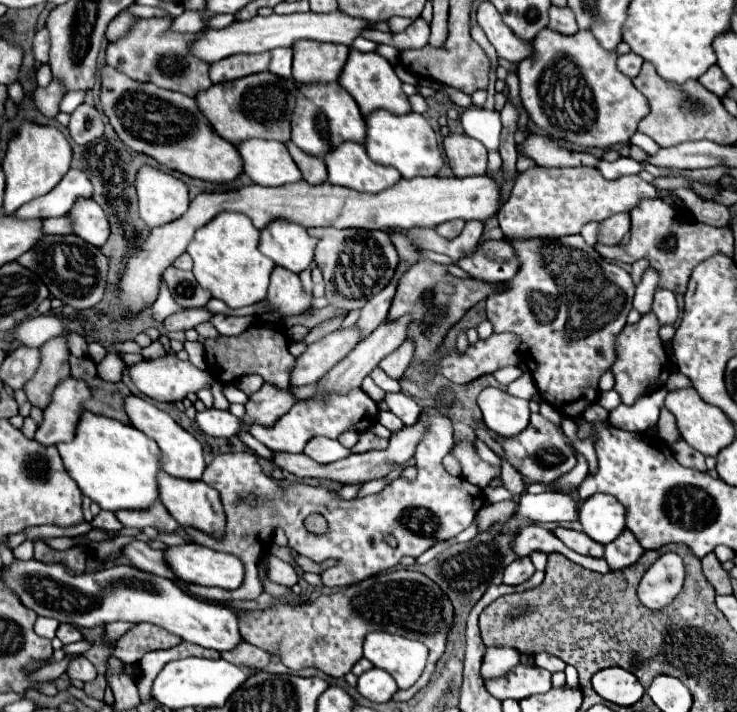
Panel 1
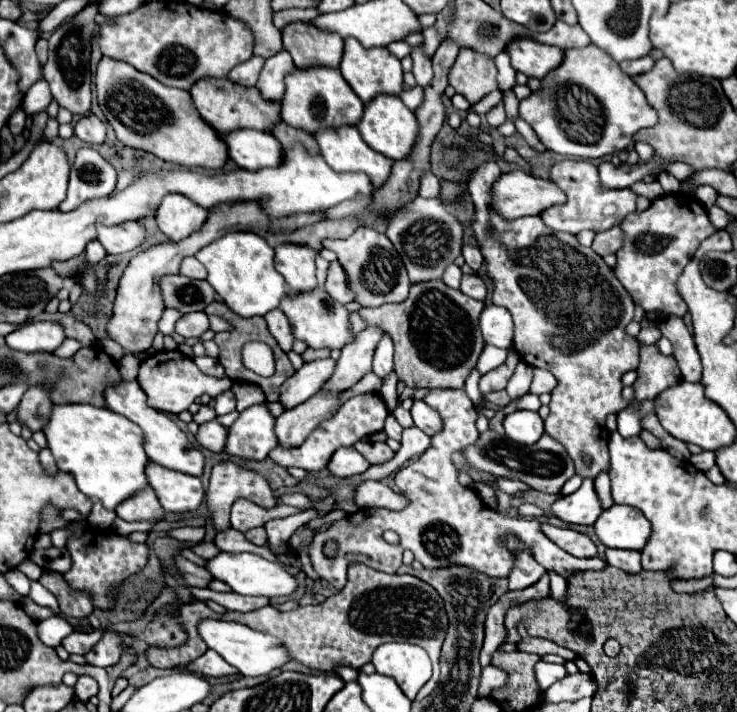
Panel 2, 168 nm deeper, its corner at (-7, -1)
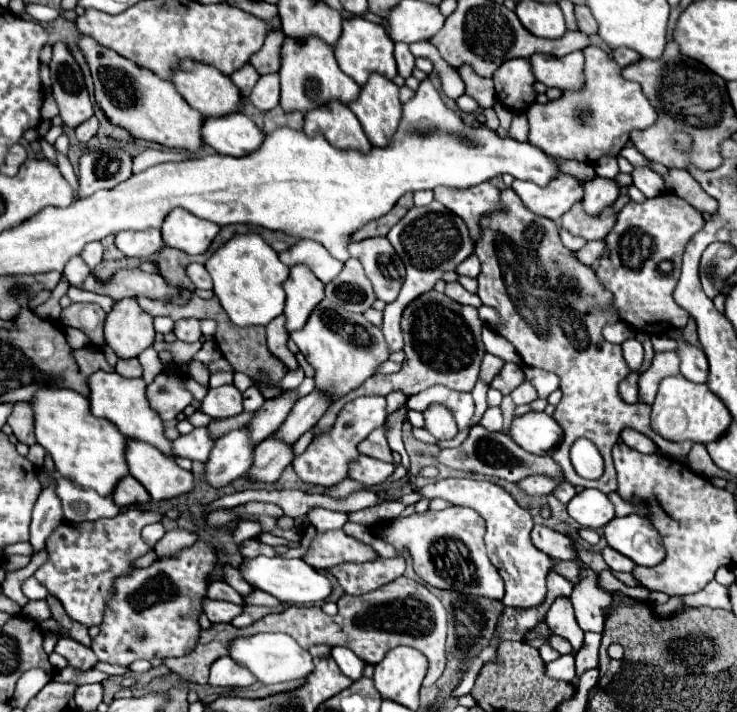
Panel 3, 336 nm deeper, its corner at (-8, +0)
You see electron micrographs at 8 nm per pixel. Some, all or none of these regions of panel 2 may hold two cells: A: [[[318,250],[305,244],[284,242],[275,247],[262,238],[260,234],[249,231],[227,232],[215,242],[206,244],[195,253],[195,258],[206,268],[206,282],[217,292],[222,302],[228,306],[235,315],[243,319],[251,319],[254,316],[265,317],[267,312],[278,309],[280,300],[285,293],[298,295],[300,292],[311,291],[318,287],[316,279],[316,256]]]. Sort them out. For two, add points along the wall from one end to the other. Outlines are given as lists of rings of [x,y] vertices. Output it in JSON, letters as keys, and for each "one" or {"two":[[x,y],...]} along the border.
{"A":{"two":[[274,247],[273,264],[284,279],[288,292]]}}

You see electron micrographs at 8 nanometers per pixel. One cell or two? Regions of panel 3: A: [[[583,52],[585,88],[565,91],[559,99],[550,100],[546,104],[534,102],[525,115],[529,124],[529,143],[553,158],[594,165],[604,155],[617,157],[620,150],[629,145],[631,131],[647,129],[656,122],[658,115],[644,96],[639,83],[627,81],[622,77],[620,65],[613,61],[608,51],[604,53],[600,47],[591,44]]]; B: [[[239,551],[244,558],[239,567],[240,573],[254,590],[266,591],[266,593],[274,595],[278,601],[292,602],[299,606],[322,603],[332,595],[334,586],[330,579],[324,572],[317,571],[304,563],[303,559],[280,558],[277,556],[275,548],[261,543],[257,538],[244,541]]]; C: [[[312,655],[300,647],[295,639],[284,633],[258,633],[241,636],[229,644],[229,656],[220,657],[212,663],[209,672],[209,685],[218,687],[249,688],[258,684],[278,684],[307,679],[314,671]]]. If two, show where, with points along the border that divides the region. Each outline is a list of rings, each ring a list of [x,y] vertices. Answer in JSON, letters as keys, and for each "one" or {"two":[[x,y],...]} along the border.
{"A":"one","B":{"two":[[276,556],[256,555],[244,559]]},"C":{"two":[[228,656],[243,664],[257,679],[258,683]]}}

